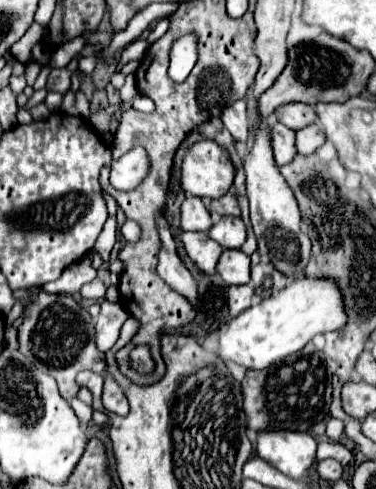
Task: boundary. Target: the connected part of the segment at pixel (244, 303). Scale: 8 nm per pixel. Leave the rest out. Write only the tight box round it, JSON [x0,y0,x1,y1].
[228,285,254,317]

